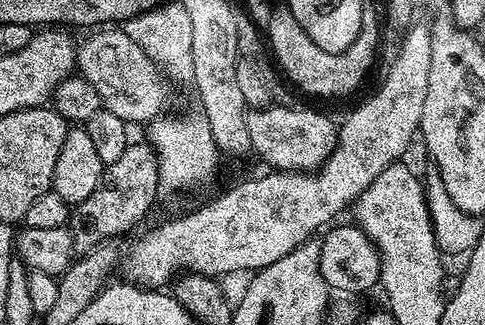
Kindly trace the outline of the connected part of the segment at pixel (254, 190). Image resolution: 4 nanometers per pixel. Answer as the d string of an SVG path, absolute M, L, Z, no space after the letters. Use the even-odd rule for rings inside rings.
M411 26L411 31L403 37L402 44L398 47L398 56L394 59L394 68L379 85L374 99L360 104L340 123L338 144L316 173L271 170L266 173L270 175L262 175L259 179L246 179L243 183L228 188L223 195L218 195L211 203L196 208L191 215L184 215L180 219L152 228L147 235L140 236L127 251L125 248L120 259L121 278L128 283L137 283L139 287L162 289L183 273L215 277L234 275L237 271L253 273L295 251L301 243L307 242L313 236L310 235L313 231L321 232L327 225L333 224L337 220L334 218L349 203L351 206L364 193L364 189L368 189L368 185L372 185L372 181L376 181L376 177L384 173L384 169L403 158L402 154L409 149L410 142L413 139L415 142L419 134L420 117L424 113L424 97L428 97L428 73L432 69L432 37L429 26L413 27Z

